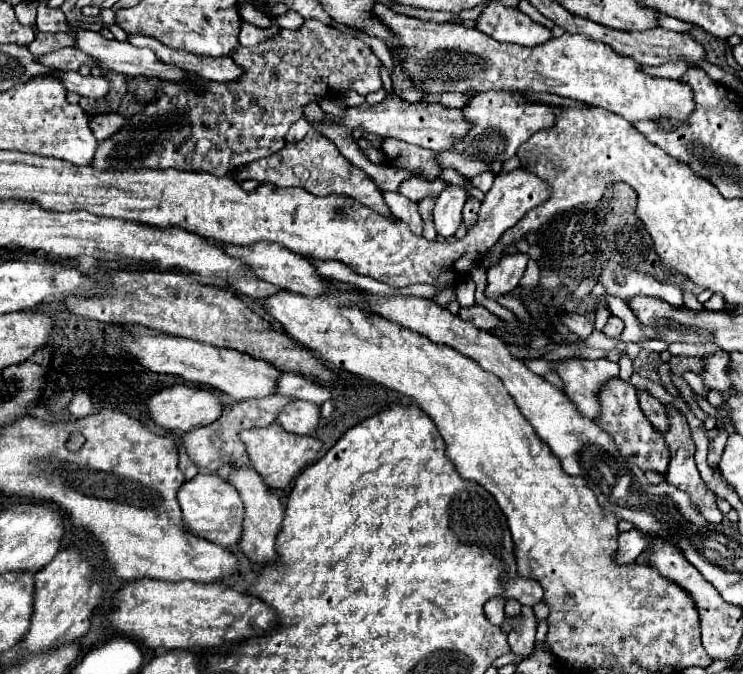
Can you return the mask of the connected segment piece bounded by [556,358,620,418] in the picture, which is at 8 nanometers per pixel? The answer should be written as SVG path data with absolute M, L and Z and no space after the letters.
M584 358L560 360L556 366L558 376L564 380L564 392L588 418L600 416L598 392L604 384L618 378L618 370L618 362Z

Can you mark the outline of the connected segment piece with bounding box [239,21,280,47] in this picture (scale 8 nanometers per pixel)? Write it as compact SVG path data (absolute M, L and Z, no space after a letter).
M244 21L239 33L239 42L243 46L252 47L263 42L272 34L278 32L278 30L280 30L278 26L273 25L267 29L262 29Z

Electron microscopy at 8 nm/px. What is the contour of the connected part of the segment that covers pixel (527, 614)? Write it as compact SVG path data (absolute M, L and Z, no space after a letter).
M522 608L522 616L524 616L524 624L518 628L518 630L512 630L508 634L508 644L510 644L510 650L516 654L516 656L522 656L526 658L532 648L534 648L534 636L536 636L536 618L532 614L532 608Z

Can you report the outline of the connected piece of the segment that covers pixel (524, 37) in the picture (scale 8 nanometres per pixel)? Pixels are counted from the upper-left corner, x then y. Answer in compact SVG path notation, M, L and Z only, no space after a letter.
M492 2L480 14L476 28L490 34L498 42L514 42L522 46L536 46L552 38L546 26L532 22L518 8L506 8L500 2Z

